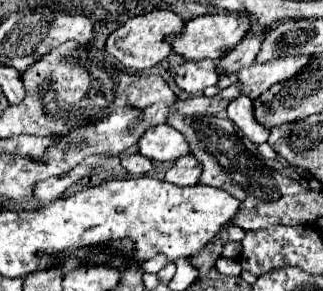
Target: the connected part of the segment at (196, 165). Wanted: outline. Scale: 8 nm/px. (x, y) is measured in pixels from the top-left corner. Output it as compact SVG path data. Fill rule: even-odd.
M189 153L185 157L179 157L173 167L167 171L165 175L165 181L167 183L173 183L173 185L179 185L179 187L185 187L185 185L197 185L199 183L199 177L201 177L201 163Z

